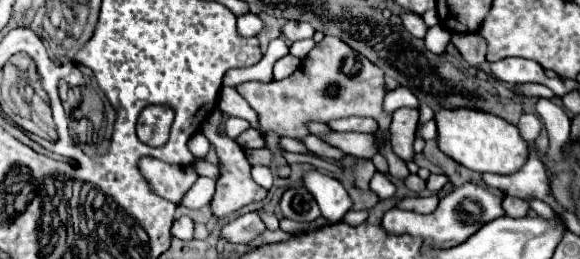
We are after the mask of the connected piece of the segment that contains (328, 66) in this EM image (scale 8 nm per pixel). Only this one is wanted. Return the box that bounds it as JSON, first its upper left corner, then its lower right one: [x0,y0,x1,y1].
[236,36,384,140]

